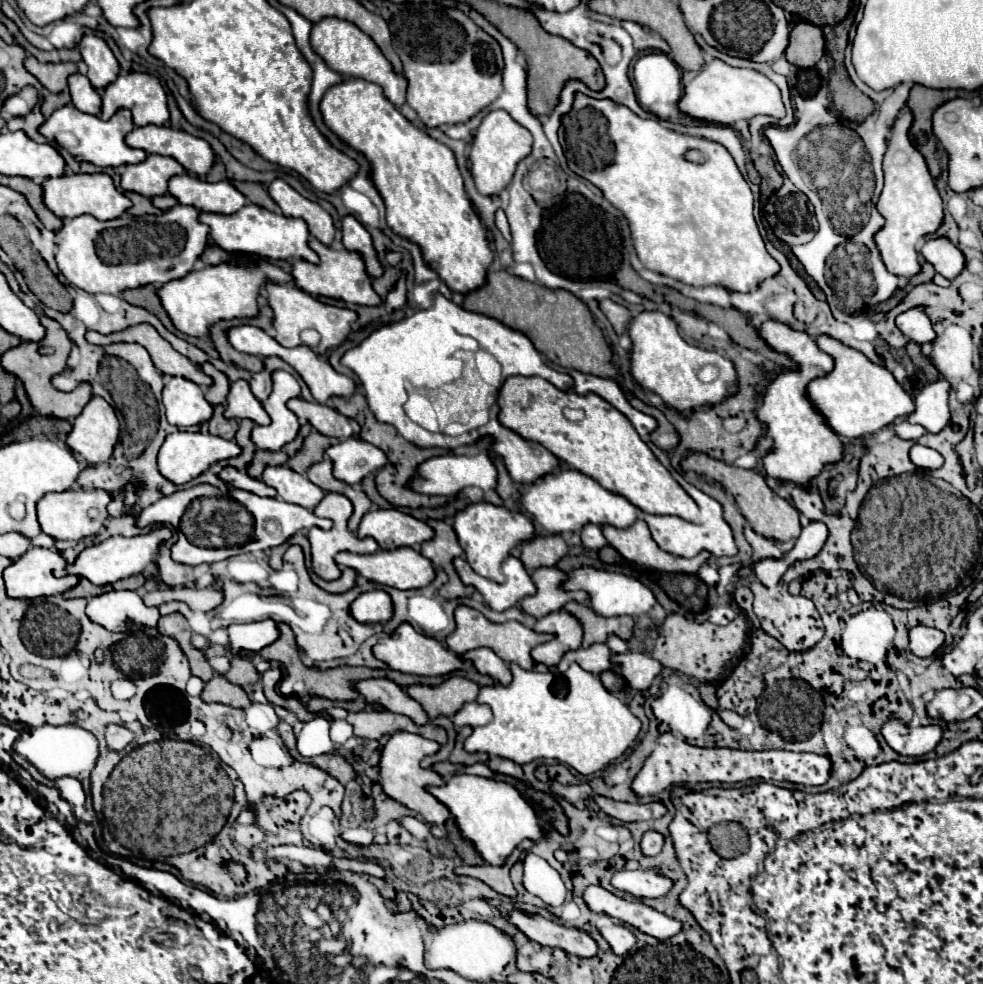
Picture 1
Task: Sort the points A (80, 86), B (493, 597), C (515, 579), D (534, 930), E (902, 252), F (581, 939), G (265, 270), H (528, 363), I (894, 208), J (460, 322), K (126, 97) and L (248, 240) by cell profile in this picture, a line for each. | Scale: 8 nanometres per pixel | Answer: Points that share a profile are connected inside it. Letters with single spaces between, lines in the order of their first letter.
A
B C
D F
E I
G
H J
K
L

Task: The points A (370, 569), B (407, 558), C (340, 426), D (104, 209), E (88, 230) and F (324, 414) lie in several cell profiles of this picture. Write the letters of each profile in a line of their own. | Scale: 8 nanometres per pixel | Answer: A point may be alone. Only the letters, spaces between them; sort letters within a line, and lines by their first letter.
A B
C F
D
E

